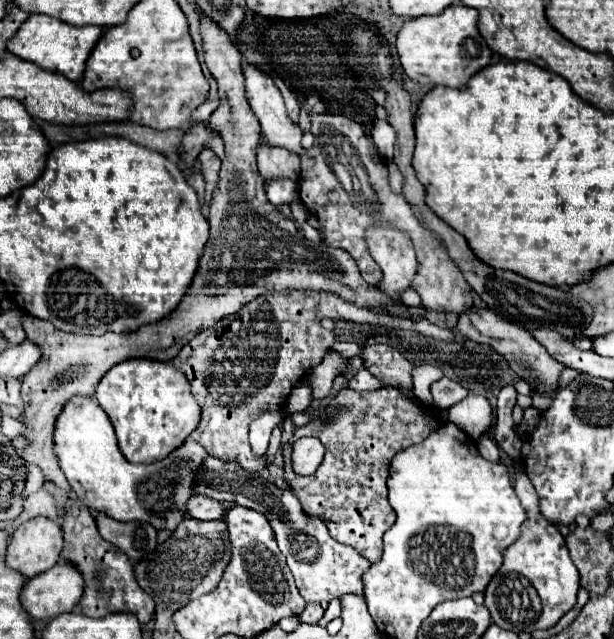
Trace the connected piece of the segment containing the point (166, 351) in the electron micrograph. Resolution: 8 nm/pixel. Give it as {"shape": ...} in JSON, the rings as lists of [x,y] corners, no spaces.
{"shape":[[[202,17],[202,39],[204,39],[204,51],[206,51],[206,65],[210,69],[210,73],[214,75],[214,79],[218,81],[218,93],[222,95],[222,105],[218,107],[218,111],[214,111],[214,115],[210,117],[210,127],[216,129],[226,145],[226,159],[222,161],[222,169],[220,169],[220,181],[218,187],[214,191],[214,199],[210,205],[210,239],[204,247],[204,255],[200,259],[200,267],[196,271],[196,277],[190,285],[190,289],[186,291],[182,303],[176,307],[176,311],[172,311],[168,317],[160,319],[158,323],[152,325],[142,325],[138,331],[132,333],[104,333],[100,337],[92,337],[92,335],[74,335],[74,333],[64,333],[60,329],[56,329],[50,321],[42,321],[34,315],[24,315],[24,329],[26,335],[32,343],[36,343],[42,351],[42,359],[26,373],[26,377],[22,379],[22,399],[24,399],[24,425],[26,425],[26,437],[30,441],[30,445],[24,449],[24,461],[26,463],[34,463],[42,469],[42,473],[46,475],[46,481],[52,481],[56,485],[62,485],[64,489],[68,487],[66,477],[58,465],[58,457],[54,453],[54,427],[56,427],[56,419],[62,413],[64,405],[76,397],[94,397],[94,389],[98,385],[98,381],[104,377],[104,373],[114,367],[120,361],[126,359],[134,359],[134,357],[148,357],[148,359],[156,359],[156,361],[170,361],[174,359],[174,355],[178,355],[178,351],[184,347],[186,341],[190,341],[198,331],[202,331],[204,327],[214,325],[218,319],[232,315],[236,311],[240,311],[242,305],[246,305],[250,299],[264,295],[266,291],[280,291],[280,289],[294,289],[294,287],[302,287],[302,289],[322,289],[322,291],[334,291],[338,295],[342,295],[344,299],[348,299],[350,303],[356,303],[358,307],[382,307],[394,315],[400,317],[408,317],[406,309],[402,303],[390,303],[390,309],[382,303],[382,295],[378,295],[378,291],[372,285],[366,285],[366,281],[360,277],[360,271],[354,263],[354,259],[340,249],[328,247],[326,243],[310,243],[294,225],[294,221],[286,219],[280,215],[280,211],[276,207],[270,205],[266,191],[264,191],[264,183],[262,177],[258,175],[258,167],[256,167],[256,151],[260,147],[260,123],[246,99],[246,89],[244,89],[244,75],[242,75],[242,53],[238,51],[238,47],[232,43],[232,39],[220,29],[214,27],[214,23],[210,23],[210,19]]]}

